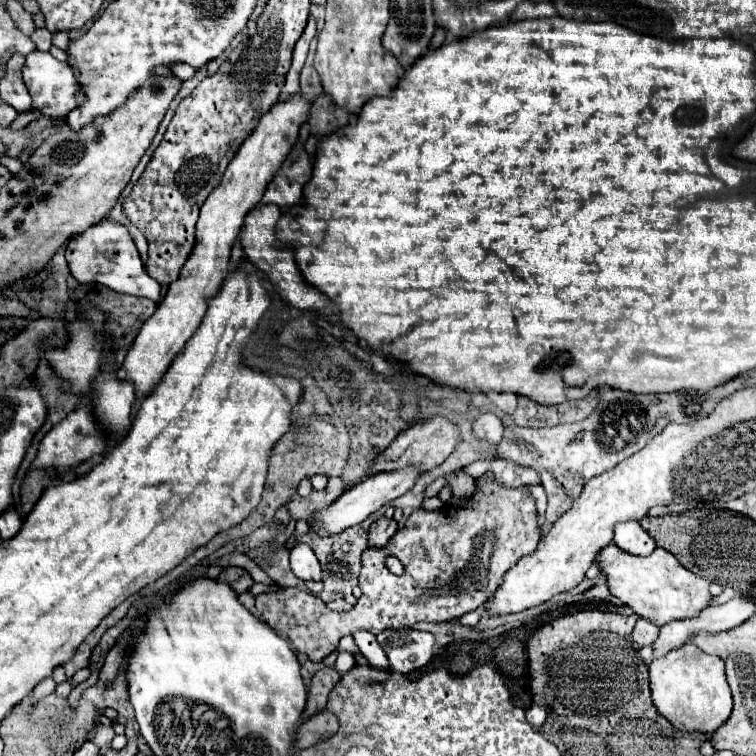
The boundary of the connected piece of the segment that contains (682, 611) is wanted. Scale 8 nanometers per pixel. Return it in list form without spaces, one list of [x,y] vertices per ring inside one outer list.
[[[610,542],[596,556],[600,572],[608,580],[610,592],[626,606],[630,606],[638,616],[652,620],[656,624],[668,624],[672,620],[692,618],[700,614],[712,600],[708,592],[708,580],[686,570],[678,560],[664,548],[656,548],[648,556],[632,556]]]

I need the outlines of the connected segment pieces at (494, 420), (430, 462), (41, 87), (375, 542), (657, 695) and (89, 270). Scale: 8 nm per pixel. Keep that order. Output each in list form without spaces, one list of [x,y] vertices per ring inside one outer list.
[[[482,414],[478,420],[472,422],[472,432],[478,440],[488,442],[488,444],[496,444],[502,440],[504,426],[502,426],[502,420],[498,416]]]
[[[436,416],[428,422],[422,422],[422,424],[414,424],[410,426],[406,432],[398,434],[392,444],[376,458],[376,462],[366,470],[366,476],[374,476],[374,474],[380,474],[380,472],[392,472],[392,470],[402,470],[402,468],[408,468],[408,466],[414,466],[418,470],[432,470],[436,466],[440,466],[448,456],[450,452],[454,450],[454,446],[458,444],[458,428],[448,420],[448,418],[442,418],[442,416]]]
[[[40,50],[30,52],[26,56],[22,76],[24,76],[24,84],[32,96],[32,108],[30,110],[38,110],[50,118],[60,118],[60,116],[68,116],[68,112],[72,112],[78,106],[76,94],[78,94],[80,86],[72,74],[72,68],[68,66],[68,62],[56,60],[50,52],[40,52]]]
[[[380,518],[368,530],[368,548],[384,548],[397,531],[398,523],[395,520]]]
[[[696,644],[668,652],[650,664],[650,690],[654,706],[676,730],[702,732],[712,736],[732,712],[732,694],[724,674],[724,662],[718,656],[702,652]]]
[[[104,218],[102,222],[84,230],[84,234],[72,236],[66,246],[66,260],[68,260],[68,268],[70,268],[72,276],[80,284],[98,282],[116,292],[144,296],[144,298],[150,298],[156,302],[160,300],[160,284],[148,276],[148,272],[140,260],[140,254],[134,246],[132,236],[116,220]]]

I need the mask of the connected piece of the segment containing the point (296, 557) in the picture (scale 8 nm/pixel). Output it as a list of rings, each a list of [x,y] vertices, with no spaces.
[[[302,542],[294,544],[294,548],[290,550],[290,568],[292,568],[294,576],[304,582],[320,580],[320,562],[316,560],[314,552]]]

